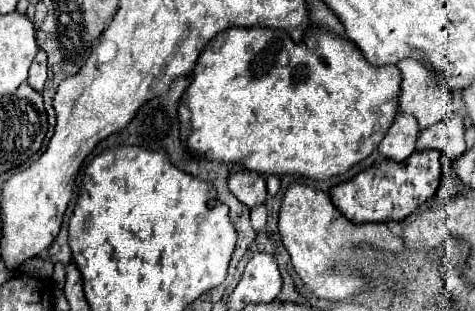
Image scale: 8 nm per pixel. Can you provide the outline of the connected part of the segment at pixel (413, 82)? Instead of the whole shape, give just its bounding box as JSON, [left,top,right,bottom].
[398,58,454,130]

